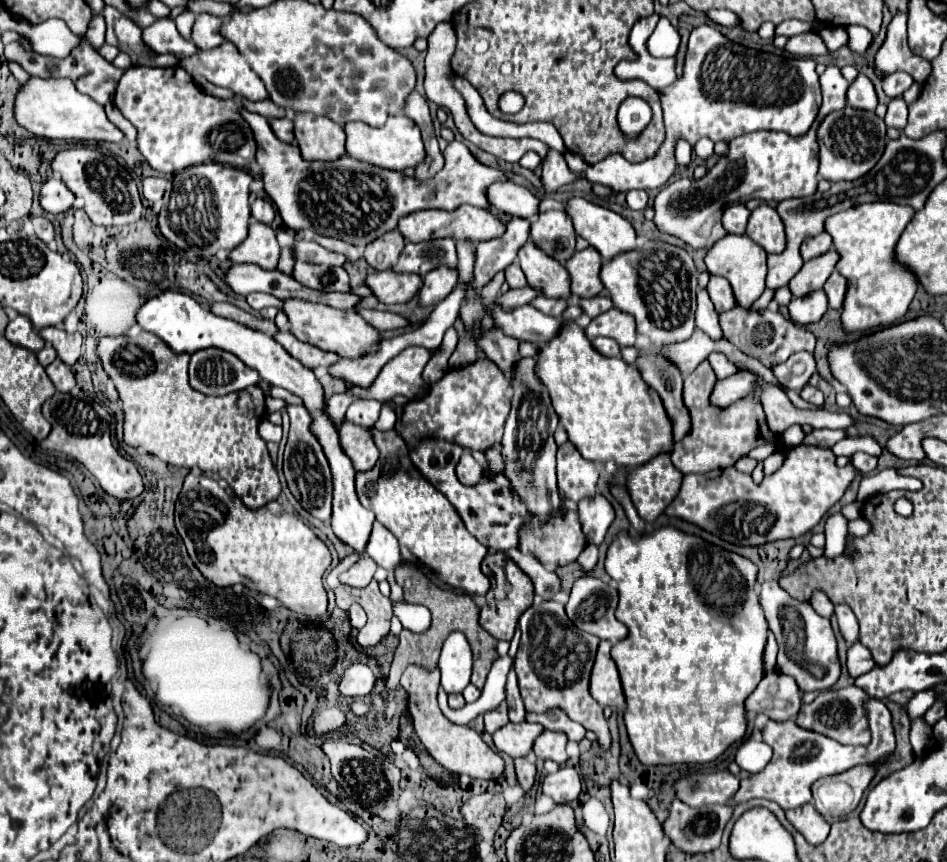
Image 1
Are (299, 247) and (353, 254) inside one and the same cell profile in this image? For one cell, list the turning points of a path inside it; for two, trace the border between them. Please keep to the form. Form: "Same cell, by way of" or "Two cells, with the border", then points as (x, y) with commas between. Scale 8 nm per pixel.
Two cells, with the border (310, 237), (314, 242), (320, 244), (320, 246), (323, 246), (324, 248), (331, 250), (332, 252), (344, 254), (344, 256), (347, 256), (348, 262)

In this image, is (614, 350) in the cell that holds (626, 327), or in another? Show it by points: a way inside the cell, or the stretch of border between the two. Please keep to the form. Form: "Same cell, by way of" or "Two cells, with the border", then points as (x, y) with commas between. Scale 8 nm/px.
Two cells, with the border (592, 341), (599, 337), (613, 338), (621, 347)

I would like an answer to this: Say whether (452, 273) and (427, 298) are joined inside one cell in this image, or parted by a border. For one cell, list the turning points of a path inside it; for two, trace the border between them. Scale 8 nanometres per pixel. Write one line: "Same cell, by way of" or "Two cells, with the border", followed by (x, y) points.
Same cell, by way of (439, 285)

